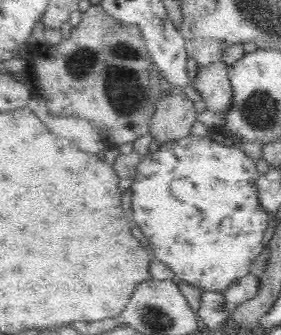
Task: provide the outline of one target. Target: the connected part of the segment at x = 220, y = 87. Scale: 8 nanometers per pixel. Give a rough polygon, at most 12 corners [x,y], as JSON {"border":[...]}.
{"border":[[199,66],[192,86],[207,109],[232,107],[230,67]]}

